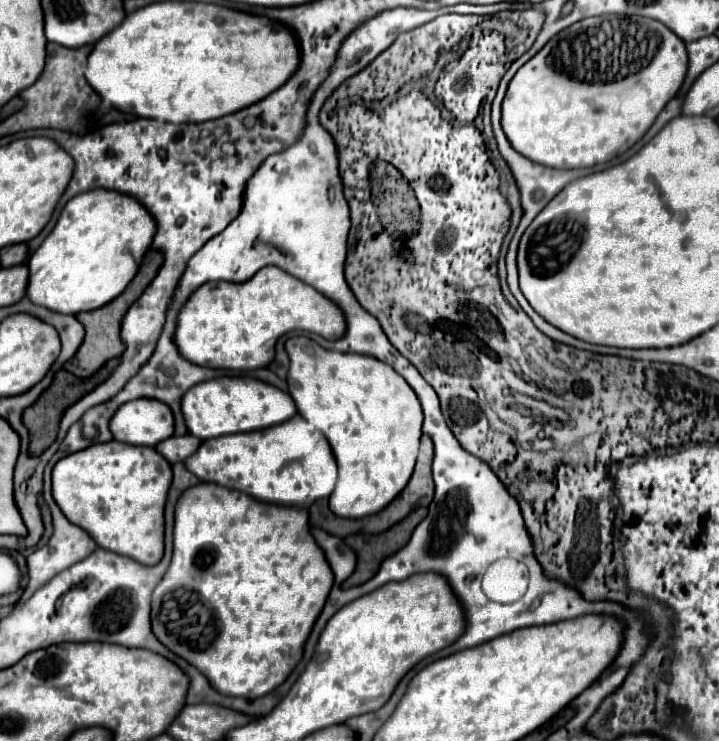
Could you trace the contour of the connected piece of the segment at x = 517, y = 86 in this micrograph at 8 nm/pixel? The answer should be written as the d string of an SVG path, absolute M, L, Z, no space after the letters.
M607 14L607 16L593 16L593 18L585 18L575 22L573 26L561 30L553 40L549 40L543 50L539 50L537 56L533 56L527 64L523 64L517 74L513 76L505 100L503 100L503 130L511 142L511 146L527 156L529 160L543 164L543 166L551 166L551 168L587 168L587 166L595 166L595 164L605 164L611 158L623 154L625 150L629 150L637 140L641 140L645 136L645 132L651 128L651 124L655 122L657 114L665 108L665 104L679 92L681 82L685 80L685 70L689 66L689 58L685 54L685 42L675 36L665 24L653 20L653 18L645 18L645 16L617 16L617 14Z

